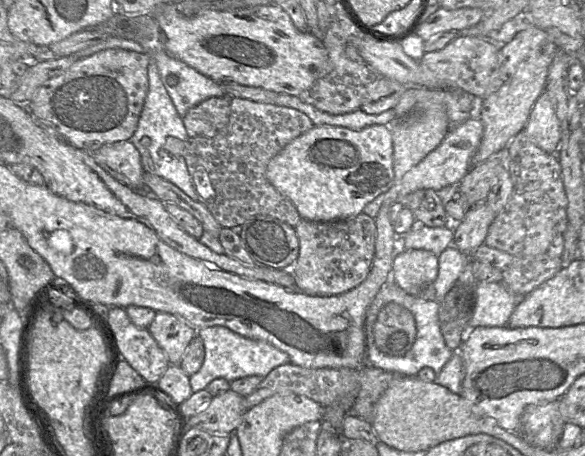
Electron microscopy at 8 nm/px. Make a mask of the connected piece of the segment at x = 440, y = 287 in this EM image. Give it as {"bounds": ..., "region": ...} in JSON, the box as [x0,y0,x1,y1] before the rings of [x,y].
{"bounds":[432,244,470,303],"region":[[[453,244],[447,246],[438,257],[438,275],[432,286],[435,289],[435,301],[441,303],[465,266],[470,262],[470,258]]]}

